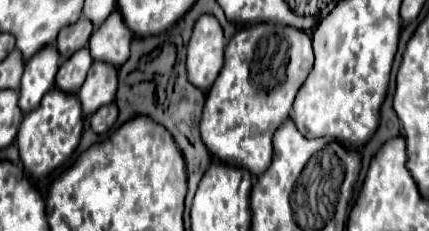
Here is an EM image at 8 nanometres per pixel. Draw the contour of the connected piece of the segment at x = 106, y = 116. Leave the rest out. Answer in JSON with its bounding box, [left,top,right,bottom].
[93,105,117,133]

